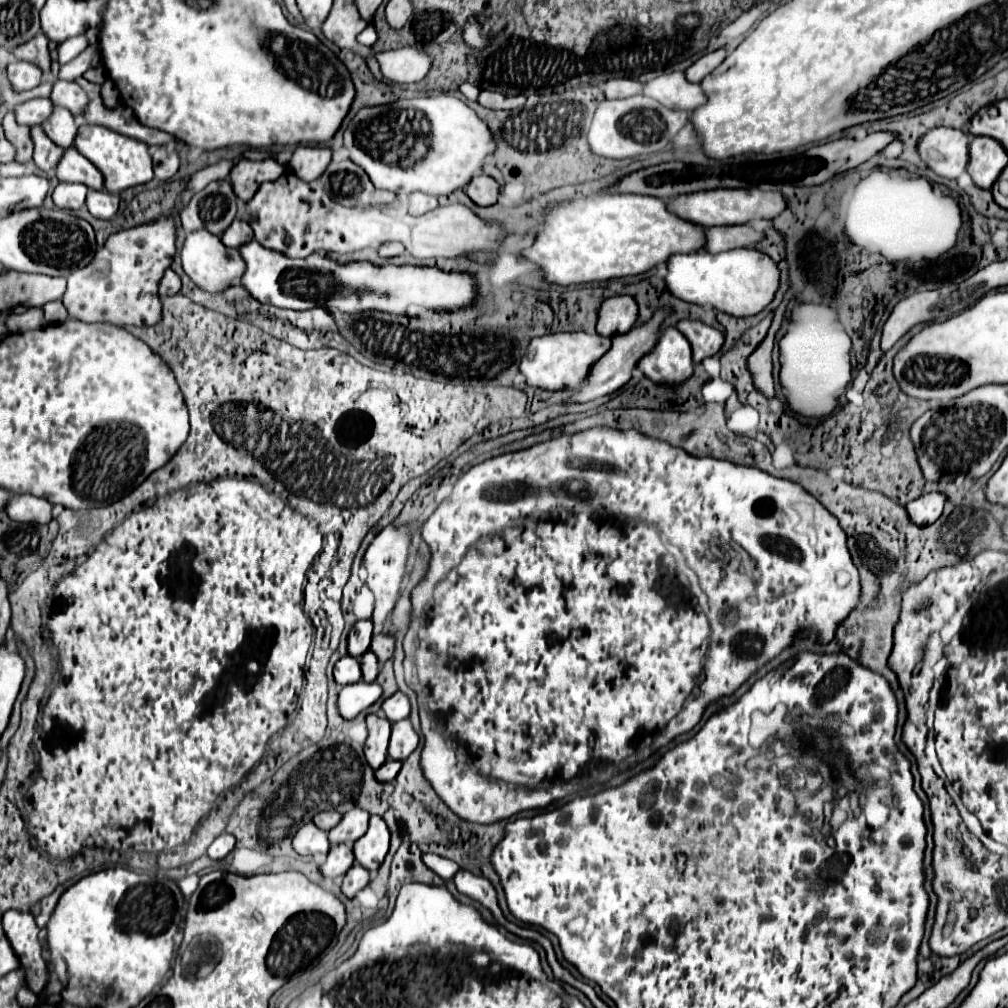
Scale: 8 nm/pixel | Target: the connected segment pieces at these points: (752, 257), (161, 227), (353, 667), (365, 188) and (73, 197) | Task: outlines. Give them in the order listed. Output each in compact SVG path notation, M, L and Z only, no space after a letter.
M737 248L721 254L693 252L693 254L675 254L667 262L667 286L669 290L691 304L711 306L729 316L747 318L759 314L771 304L779 290L779 268L763 252L755 248Z
M175 214L161 216L153 224L115 232L95 252L95 258L85 268L75 270L67 278L63 304L71 318L83 322L109 322L115 326L147 328L161 322L159 282L175 258Z
M343 656L335 668L333 668L333 676L335 676L335 682L339 686L345 686L345 684L353 684L353 682L359 682L361 680L361 666L359 666L359 660L353 658L353 656Z
M351 160L331 162L319 178L331 200L351 206L381 206L391 204L395 196L385 190L377 190L365 170Z
M61 182L55 192L53 192L53 202L57 208L69 208L69 210L79 210L85 204L87 196L85 184L65 184Z

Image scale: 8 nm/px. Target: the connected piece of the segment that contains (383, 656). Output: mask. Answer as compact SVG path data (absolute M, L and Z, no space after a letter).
M379 634L371 640L371 652L377 656L379 660L379 666L385 664L391 656L393 656L393 638L385 636L385 634Z

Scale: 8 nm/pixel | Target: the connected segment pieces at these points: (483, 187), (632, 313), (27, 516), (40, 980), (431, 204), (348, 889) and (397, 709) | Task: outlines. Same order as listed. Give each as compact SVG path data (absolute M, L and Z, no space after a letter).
M481 174L471 180L465 192L477 206L493 206L499 198L499 184L491 176Z
M613 296L601 302L597 332L601 336L613 338L615 334L625 334L637 322L639 310L633 296Z
M17 494L11 496L7 504L7 514L11 520L17 522L35 522L35 524L49 524L53 520L51 502L45 498L29 496L29 494Z
M9 910L3 914L3 928L13 944L13 952L17 952L21 964L19 968L25 972L25 984L31 992L39 994L47 984L47 964L41 958L39 946L39 928L29 912Z
M421 192L411 194L411 208L409 208L409 212L413 216L421 216L421 214L433 210L433 208L437 208L437 198L435 196L427 196L427 194L421 194Z
M353 864L351 870L345 874L343 878L343 886L341 886L341 892L347 896L347 898L353 898L361 888L365 888L369 884L369 872L365 868L361 868L359 864Z
M395 692L393 696L385 698L383 700L383 712L385 712L385 718L389 718L391 722L397 722L397 720L403 720L409 716L409 700L403 692Z

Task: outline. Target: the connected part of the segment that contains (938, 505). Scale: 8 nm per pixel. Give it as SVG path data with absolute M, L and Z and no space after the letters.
M933 492L933 494L923 494L921 498L909 502L905 510L909 512L909 520L913 520L913 524L925 526L925 524L933 524L941 516L945 502L947 502L945 494Z

